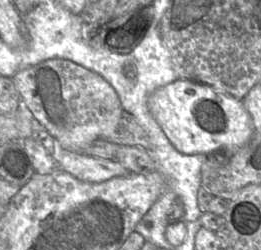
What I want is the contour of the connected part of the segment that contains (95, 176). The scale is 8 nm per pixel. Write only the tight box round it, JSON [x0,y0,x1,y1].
[53,149,129,183]

